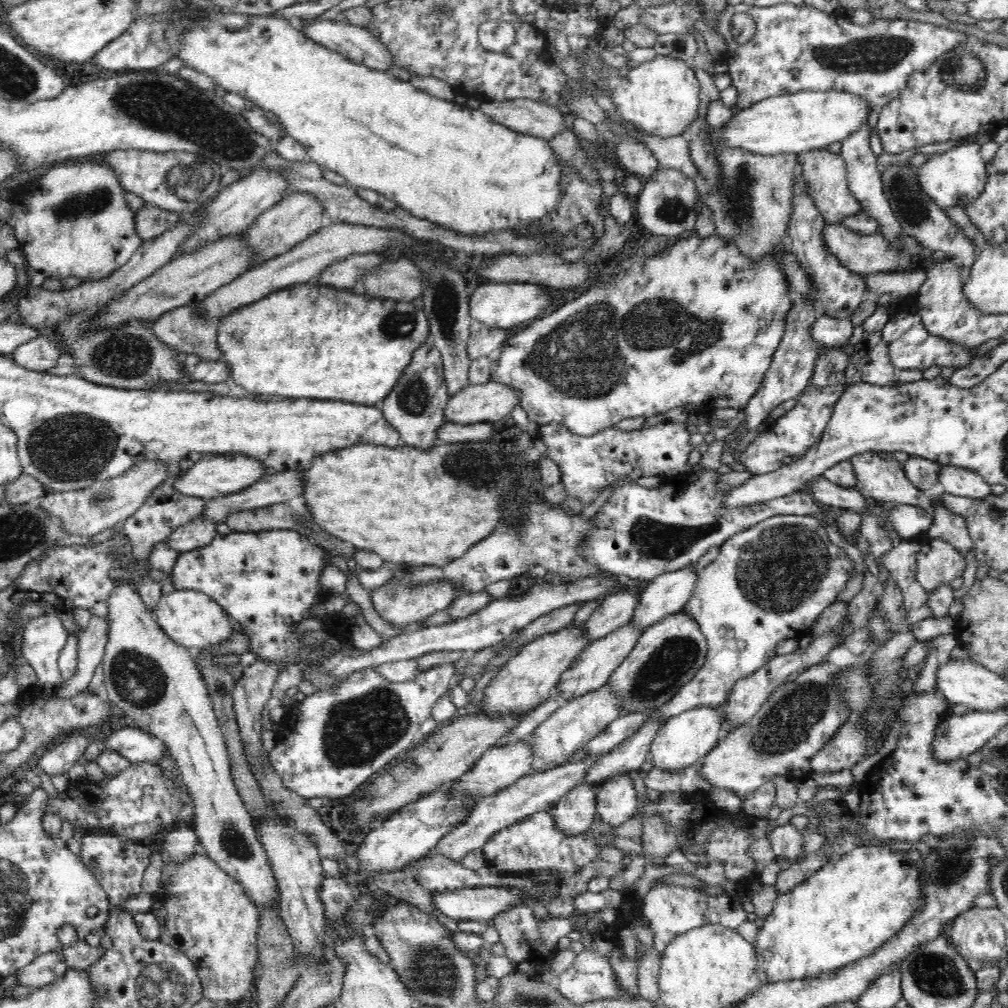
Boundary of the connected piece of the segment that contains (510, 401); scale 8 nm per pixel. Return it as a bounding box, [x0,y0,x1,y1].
[445,381,520,424]

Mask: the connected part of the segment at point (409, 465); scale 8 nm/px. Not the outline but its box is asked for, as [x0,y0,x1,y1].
[302,442,528,567]

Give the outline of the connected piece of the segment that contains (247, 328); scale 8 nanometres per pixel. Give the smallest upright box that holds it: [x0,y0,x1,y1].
[217,279,430,406]

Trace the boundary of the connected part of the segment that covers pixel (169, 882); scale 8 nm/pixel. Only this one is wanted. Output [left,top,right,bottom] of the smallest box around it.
[151,854,261,1003]

